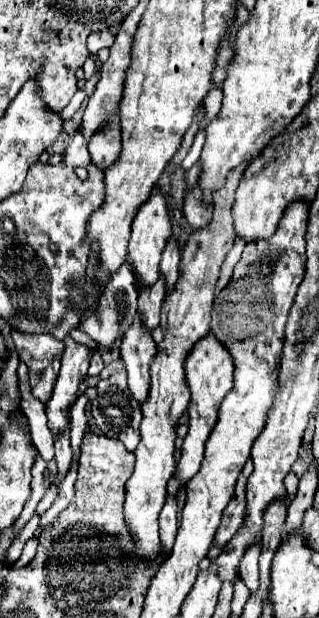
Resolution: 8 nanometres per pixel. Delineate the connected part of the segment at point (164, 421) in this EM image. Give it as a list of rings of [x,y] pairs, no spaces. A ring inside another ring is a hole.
[[[251,160],[237,166],[233,172],[233,190],[221,188],[213,192],[213,220],[201,228],[193,230],[185,242],[183,258],[179,264],[179,280],[173,286],[173,292],[165,298],[161,308],[161,328],[163,328],[163,340],[157,344],[157,354],[151,362],[151,388],[147,400],[141,404],[143,410],[143,422],[141,422],[141,442],[135,448],[135,470],[131,478],[125,484],[127,500],[125,500],[125,522],[133,534],[133,540],[137,542],[137,552],[143,558],[145,564],[151,564],[157,558],[159,552],[159,512],[165,504],[167,496],[167,480],[173,476],[177,462],[175,462],[175,424],[181,418],[181,414],[187,410],[191,394],[189,386],[185,382],[183,374],[183,360],[187,358],[189,350],[197,340],[209,334],[211,324],[211,306],[213,306],[213,290],[219,278],[221,264],[231,250],[235,242],[235,228],[233,228],[233,216],[231,206],[235,200],[235,190],[239,186],[239,180],[243,178],[247,166]]]

